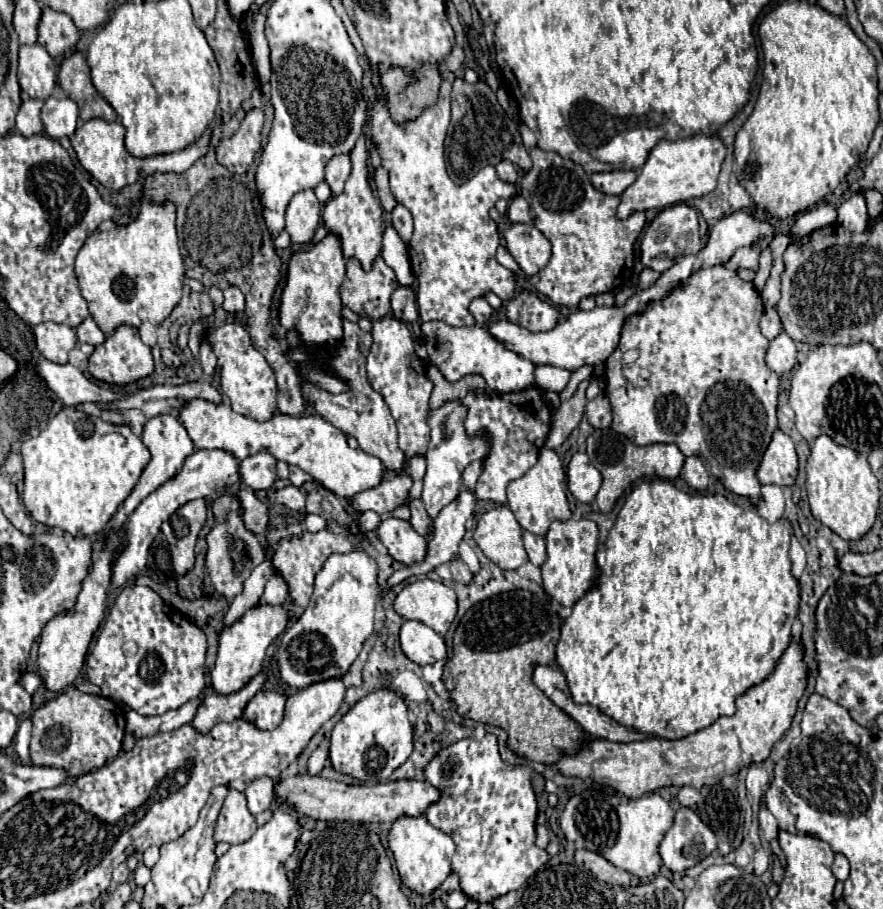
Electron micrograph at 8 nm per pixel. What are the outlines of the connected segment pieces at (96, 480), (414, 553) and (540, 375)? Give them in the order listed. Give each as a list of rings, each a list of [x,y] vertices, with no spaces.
[[[64,407],[38,437],[24,441],[20,451],[24,459],[24,507],[34,521],[48,527],[60,527],[74,537],[94,537],[104,531],[110,517],[130,495],[150,461],[150,451],[126,425],[110,425],[100,417],[86,415],[82,409],[74,407]]]
[[[386,515],[376,533],[396,561],[404,565],[424,561],[428,541],[422,535],[418,535],[408,521]]]
[[[542,365],[536,369],[536,383],[542,389],[550,389],[550,391],[560,393],[566,387],[568,379],[570,379],[570,371],[566,371],[566,369],[548,367],[548,365]]]

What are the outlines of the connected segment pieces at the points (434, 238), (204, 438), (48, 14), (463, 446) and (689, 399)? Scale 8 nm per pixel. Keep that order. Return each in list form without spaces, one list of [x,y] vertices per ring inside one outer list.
[[[442,79],[438,103],[406,125],[396,125],[384,101],[378,101],[372,109],[370,125],[374,125],[374,141],[380,145],[382,167],[390,173],[394,199],[408,207],[414,217],[414,235],[408,241],[408,251],[418,255],[412,261],[412,269],[418,279],[416,301],[420,319],[438,319],[454,327],[472,327],[476,323],[468,307],[474,299],[494,293],[506,303],[516,291],[514,273],[502,267],[494,257],[500,235],[496,223],[488,217],[490,207],[494,207],[500,197],[514,197],[516,189],[500,181],[492,165],[482,168],[460,187],[452,183],[444,165],[444,137],[450,125],[450,91],[452,83]]]
[[[194,399],[180,409],[180,421],[198,449],[224,449],[240,461],[266,451],[278,461],[298,465],[320,485],[346,501],[359,492],[378,486],[384,477],[384,465],[380,459],[364,453],[362,449],[352,449],[346,443],[346,435],[320,415],[290,417],[276,413],[270,421],[258,423],[250,417],[234,413],[226,403],[214,405],[204,399]]]
[[[42,7],[42,17],[38,23],[38,43],[52,55],[64,55],[78,41],[78,29],[72,19],[54,9]]]
[[[460,399],[446,401],[438,409],[428,411],[428,427],[430,427],[430,443],[426,449],[426,475],[424,475],[424,491],[422,501],[430,517],[436,517],[442,507],[456,499],[462,485],[462,471],[474,459],[484,459],[488,455],[488,437],[468,437],[464,433],[464,405]]]
[[[724,265],[698,269],[688,277],[684,289],[676,289],[676,293],[664,297],[664,301],[656,301],[656,305],[648,305],[644,313],[636,313],[636,317],[624,321],[620,343],[608,359],[618,359],[620,363],[628,349],[638,349],[638,359],[630,369],[620,367],[614,369],[614,373],[606,373],[614,375],[608,377],[606,395],[612,407],[612,429],[616,433],[626,435],[634,445],[678,445],[686,457],[700,457],[712,477],[722,481],[730,493],[748,497],[754,507],[762,499],[756,469],[776,431],[776,403],[780,389],[778,373],[764,361],[768,339],[758,327],[762,311],[764,305],[760,293],[750,281],[742,281],[736,271],[726,269]]]

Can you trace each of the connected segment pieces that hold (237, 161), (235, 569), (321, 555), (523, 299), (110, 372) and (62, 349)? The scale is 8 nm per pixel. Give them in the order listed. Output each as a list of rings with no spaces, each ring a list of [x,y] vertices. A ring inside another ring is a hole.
[[[258,109],[250,110],[240,125],[240,131],[234,137],[230,137],[228,141],[230,149],[216,149],[218,163],[232,173],[240,173],[240,175],[246,173],[250,163],[254,161],[254,155],[260,151],[262,125],[264,125],[263,112]]]
[[[222,493],[222,495],[214,497],[210,503],[210,511],[214,515],[216,525],[206,535],[206,541],[208,541],[206,573],[208,573],[216,593],[228,595],[228,599],[232,599],[232,595],[240,595],[240,589],[242,589],[244,581],[250,577],[252,569],[264,561],[264,549],[260,547],[254,533],[246,531],[246,527],[242,523],[242,509],[234,495]]]
[[[326,529],[324,531],[318,531],[318,533],[302,531],[300,537],[278,541],[276,551],[274,551],[274,557],[272,557],[272,567],[288,583],[288,591],[290,591],[290,599],[292,601],[290,603],[284,603],[284,609],[288,611],[290,617],[300,617],[304,613],[304,609],[308,607],[310,595],[312,595],[312,589],[314,589],[314,577],[322,569],[324,561],[332,553],[348,553],[348,551],[352,551],[350,539],[346,535],[336,535],[332,531],[326,531]]]
[[[522,293],[506,303],[506,315],[512,323],[524,323],[530,331],[550,331],[558,323],[558,311],[534,293]]]
[[[122,325],[110,337],[106,337],[106,341],[102,345],[98,345],[96,351],[90,355],[88,371],[98,381],[104,381],[110,385],[128,385],[132,381],[138,381],[138,379],[152,375],[154,373],[154,359],[152,359],[150,347],[146,347],[140,341],[138,329]]]
[[[40,323],[34,327],[36,349],[42,357],[54,363],[68,363],[68,351],[76,347],[76,331],[60,323]]]

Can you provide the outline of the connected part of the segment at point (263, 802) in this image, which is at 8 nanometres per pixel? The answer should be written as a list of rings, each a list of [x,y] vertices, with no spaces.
[[[262,777],[262,779],[254,779],[246,791],[244,791],[246,799],[248,799],[248,809],[252,815],[258,815],[266,809],[270,809],[274,805],[274,781],[268,779],[268,777]]]

